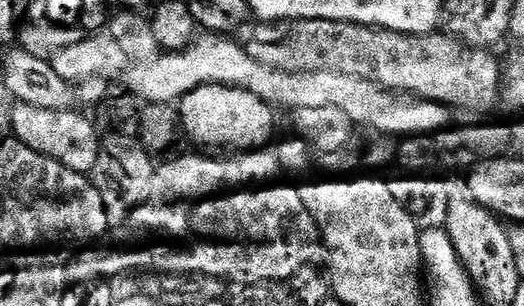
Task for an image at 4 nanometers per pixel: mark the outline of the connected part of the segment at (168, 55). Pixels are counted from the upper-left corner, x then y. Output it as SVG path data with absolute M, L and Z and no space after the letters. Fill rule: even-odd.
M198 35L182 52L166 51L156 60L138 63L133 69L134 72L129 76L128 91L151 104L173 104L204 84L226 84L232 88L246 88L269 105L279 104L290 110L303 106L335 106L335 110L343 110L343 114L347 114L354 125L374 132L437 134L451 115L450 109L444 104L391 92L388 88L381 88L370 80L355 78L351 74L339 74L331 70L288 72L275 70L275 66L263 66L263 62L255 62L255 58L251 58L251 54L247 54L240 43L228 35Z

